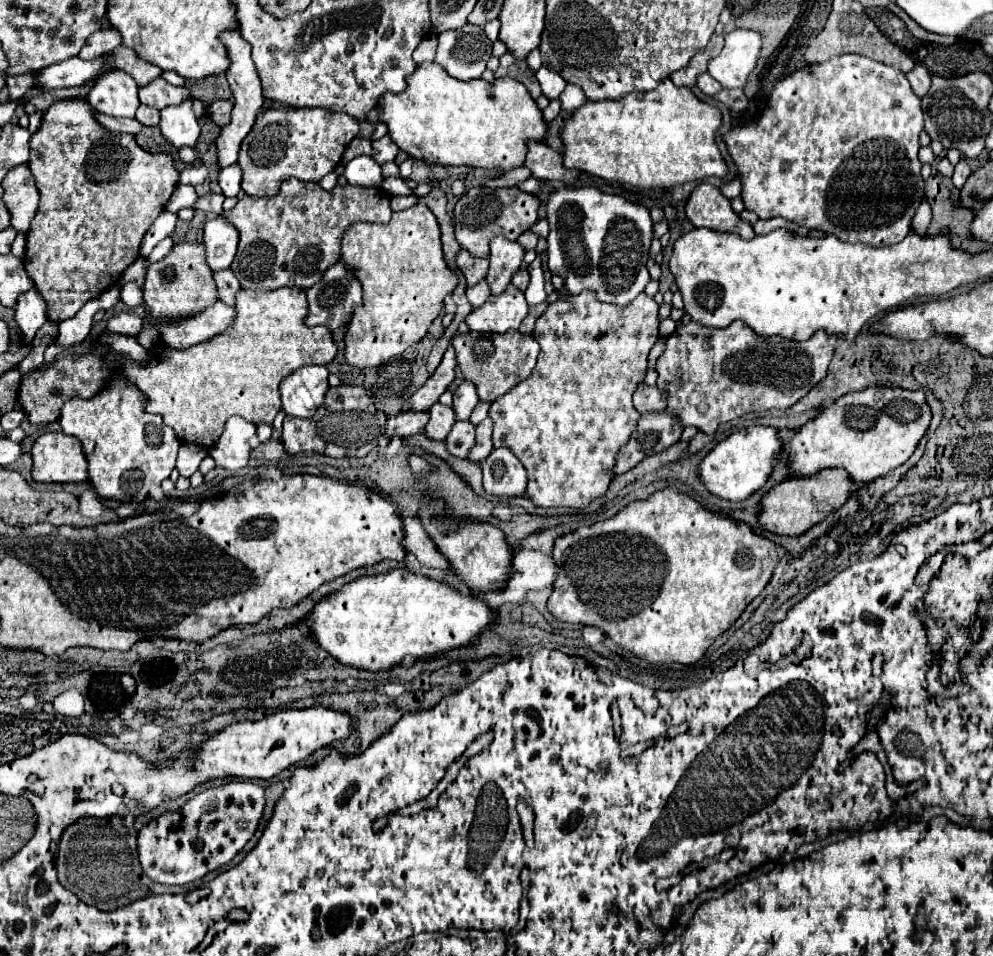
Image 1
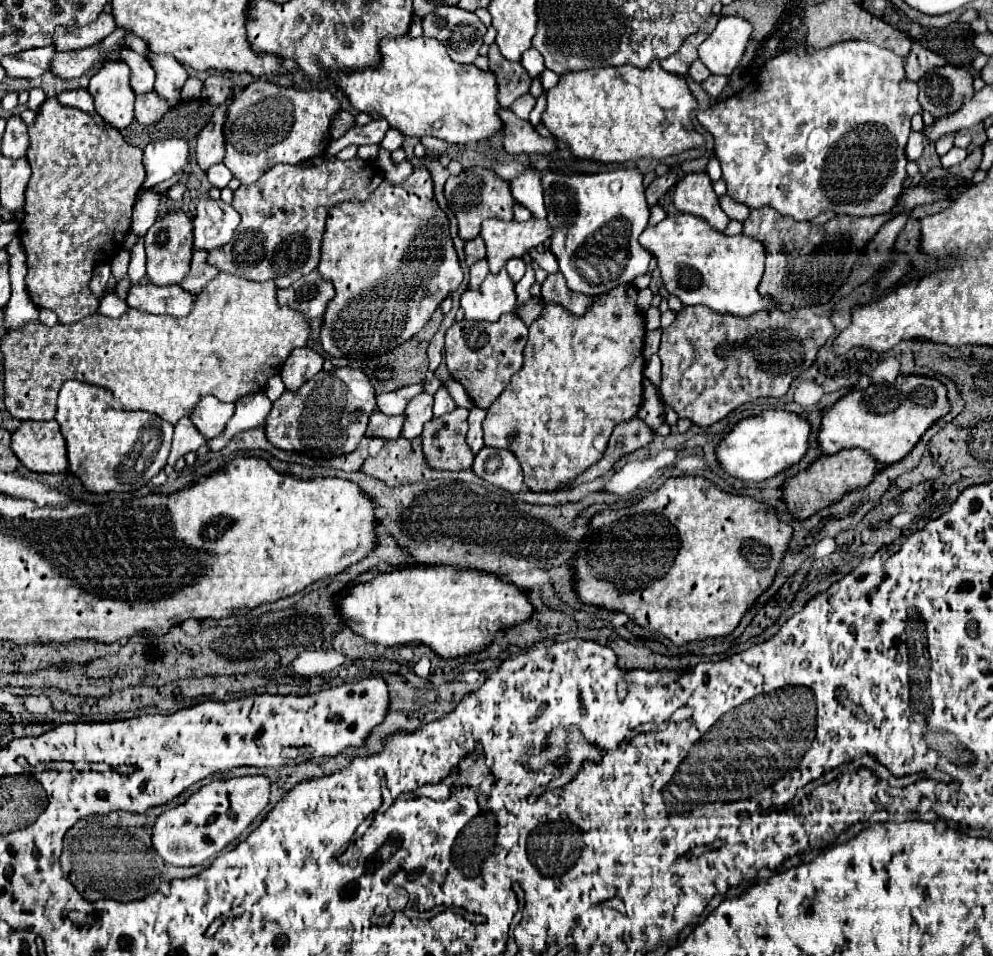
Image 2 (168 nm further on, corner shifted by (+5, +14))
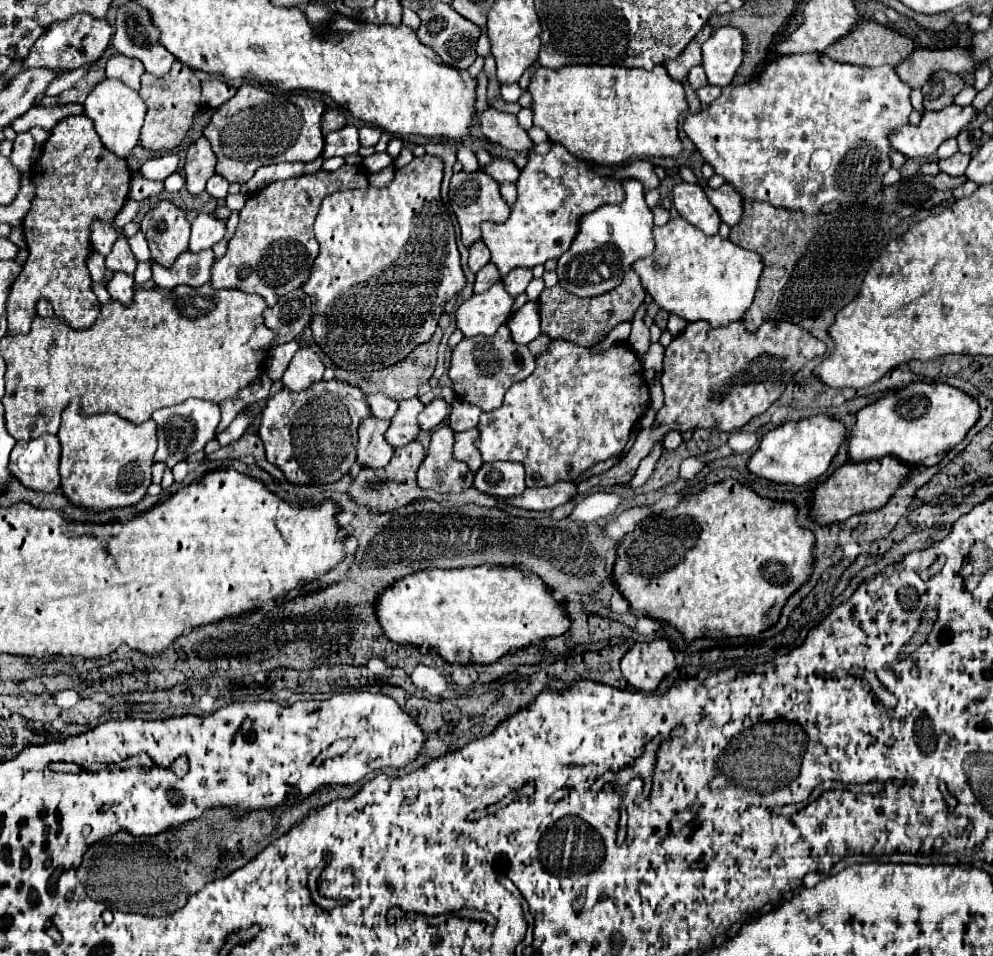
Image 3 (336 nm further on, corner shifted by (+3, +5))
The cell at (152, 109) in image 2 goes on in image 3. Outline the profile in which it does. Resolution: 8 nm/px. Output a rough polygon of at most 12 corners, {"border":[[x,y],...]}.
{"border":[[176,61],[164,77],[144,73],[148,151],[186,137],[200,105],[200,79]]}

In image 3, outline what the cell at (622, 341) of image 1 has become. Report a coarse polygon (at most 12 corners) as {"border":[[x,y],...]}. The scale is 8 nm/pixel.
{"border":[[550,341],[502,407],[484,463],[526,487],[622,453],[650,405],[628,345]]}

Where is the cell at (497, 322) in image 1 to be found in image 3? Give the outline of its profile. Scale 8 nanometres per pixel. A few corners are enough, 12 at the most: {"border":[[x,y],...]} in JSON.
{"border":[[504,283],[472,295],[456,311],[464,337],[494,335],[514,299]]}

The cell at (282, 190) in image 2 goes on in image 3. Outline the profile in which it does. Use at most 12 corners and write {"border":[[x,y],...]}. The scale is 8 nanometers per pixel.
{"border":[[362,167],[274,181],[248,195],[212,287],[268,307],[318,255],[322,199]]}

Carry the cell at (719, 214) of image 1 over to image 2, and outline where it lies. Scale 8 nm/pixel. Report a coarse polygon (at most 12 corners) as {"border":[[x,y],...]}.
{"border":[[706,172],[686,174],[674,190],[680,212],[716,230],[732,222]]}

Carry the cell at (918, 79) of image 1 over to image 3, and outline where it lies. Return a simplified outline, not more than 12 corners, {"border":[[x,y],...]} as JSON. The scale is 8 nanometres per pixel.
{"border":[[914,49],[896,67],[898,77],[920,89],[934,71],[972,71],[968,51]]}

